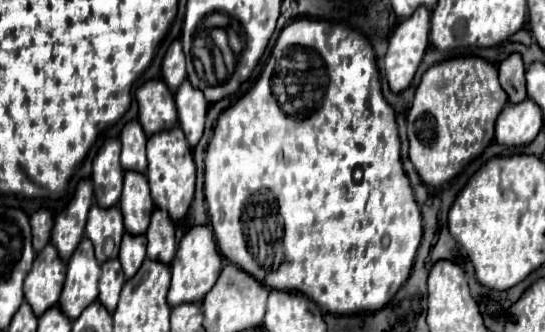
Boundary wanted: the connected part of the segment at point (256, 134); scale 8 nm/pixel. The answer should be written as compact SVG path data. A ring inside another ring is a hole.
M313 18L293 20L281 30L271 50L271 56L257 82L251 86L251 90L221 112L213 128L213 138L209 140L205 152L205 202L221 254L233 264L237 264L237 268L249 272L253 278L257 278L261 284L269 288L277 288L285 292L301 292L309 296L321 306L323 312L353 314L353 312L375 312L377 308L383 308L395 296L397 288L401 288L401 284L407 280L423 234L421 212L415 202L409 178L403 172L400 148L395 114L393 108L383 98L375 52L369 40L365 40L361 32L349 26L345 28L331 26L325 20L313 20ZM247 228L251 230L255 228L255 236L247 234ZM277 250L281 250L283 256L281 264L277 264Z

